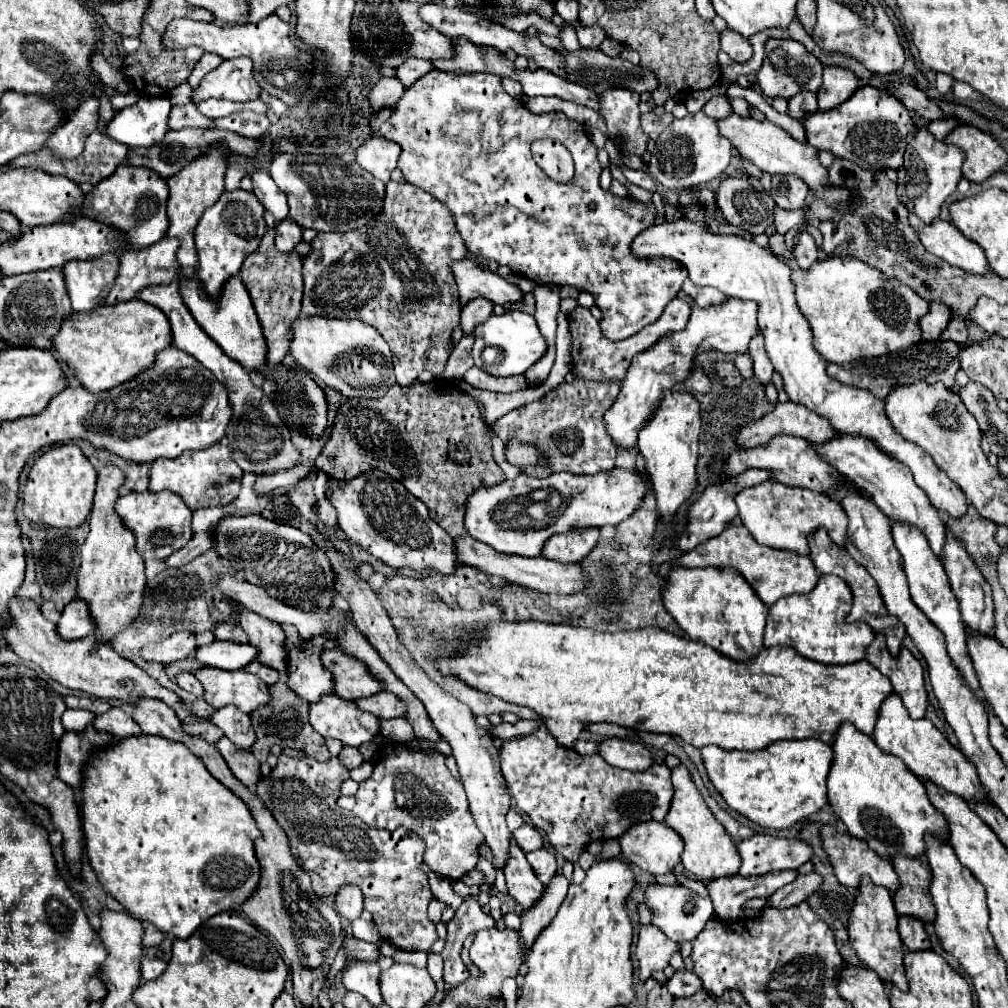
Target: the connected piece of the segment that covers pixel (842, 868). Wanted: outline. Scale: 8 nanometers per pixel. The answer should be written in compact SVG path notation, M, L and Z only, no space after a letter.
M823 827L821 829L821 837L823 837L823 845L825 845L825 851L831 859L831 865L835 869L835 875L839 879L839 883L843 883L845 887L851 887L851 889L859 889L859 883L861 883L861 877L871 877L871 881L875 885L881 885L881 887L887 887L891 893L895 893L899 889L899 879L897 879L897 873L891 865L889 859L883 859L879 855L875 855L875 851L871 851L867 847L867 843L863 843L861 839L855 839L851 835L845 835L845 833L839 833L835 827Z

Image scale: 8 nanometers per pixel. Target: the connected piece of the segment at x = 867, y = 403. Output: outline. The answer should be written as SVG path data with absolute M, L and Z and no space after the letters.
M691 219L667 221L641 231L635 237L631 251L637 257L659 255L677 259L687 267L689 279L695 285L711 285L723 291L727 297L755 301L759 305L757 319L759 329L765 337L767 355L775 367L775 373L783 377L789 399L795 403L803 403L811 411L827 417L831 425L841 433L863 435L871 439L881 451L907 465L915 477L915 483L927 493L929 501L939 511L945 511L953 519L961 519L967 513L969 503L963 491L951 479L947 479L947 475L935 465L935 461L923 449L919 449L915 443L905 441L891 427L885 415L883 399L877 399L873 393L865 389L843 385L827 375L827 361L815 351L811 327L795 303L789 265L785 265L773 253L757 247L753 241L741 235L711 233L707 227L703 227L703 223Z

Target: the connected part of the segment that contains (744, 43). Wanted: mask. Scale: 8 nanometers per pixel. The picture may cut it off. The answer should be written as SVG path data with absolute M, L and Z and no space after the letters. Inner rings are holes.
M731 29L721 31L721 51L725 51L735 63L745 63L753 55L753 47L749 45L749 41Z

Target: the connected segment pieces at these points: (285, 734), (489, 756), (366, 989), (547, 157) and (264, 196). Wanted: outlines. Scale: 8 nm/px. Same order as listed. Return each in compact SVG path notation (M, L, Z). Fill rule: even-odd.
M277 681L275 685L269 687L271 691L271 701L259 709L255 709L251 713L251 721L253 721L253 729L257 735L257 743L249 749L261 763L265 763L265 755L269 753L269 747L273 743L281 745L281 747L293 747L303 751L307 757L313 757L317 761L327 761L329 759L329 751L325 747L323 737L311 727L309 723L309 705L307 701L299 699L285 681Z
M329 549L327 557L335 569L335 577L337 577L337 591L343 593L349 603L351 603L351 615L355 621L355 627L369 639L369 643L375 647L375 651L381 655L381 659L393 669L393 673L425 703L425 709L435 725L435 729L441 733L443 739L449 741L451 749L453 749L453 757L457 761L459 767L459 775L463 781L463 787L467 791L467 799L469 799L469 807L473 813L473 819L477 823L477 827L481 829L481 833L485 835L485 843L491 847L493 855L495 855L495 869L503 869L505 861L507 861L507 845L509 845L509 835L511 831L507 829L505 823L505 815L511 807L511 795L507 791L505 779L499 771L499 749L495 747L493 737L481 729L475 721L475 715L471 713L471 709L461 703L459 699L455 699L451 693L443 691L437 683L433 683L427 673L415 663L415 659L409 655L409 651L405 649L405 645L399 641L391 619L387 617L387 611L383 609L383 605L379 603L377 595L371 591L371 587L365 581L359 581L355 577L353 569L345 569L341 563L351 563L351 559L343 557L339 551Z
M355 963L343 973L343 985L349 991L361 993L373 1007L383 1003L379 991L379 975L381 969L377 963Z
M540 139L531 146L533 159L537 165L555 181L569 182L574 176L574 162L567 147L551 139Z
M255 171L251 177L253 177L253 193L265 205L265 209L271 211L275 221L279 223L287 219L289 217L287 197L283 195L283 191L279 191L279 187L275 187L275 181L271 179L271 175L267 171Z

